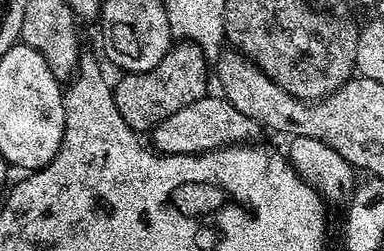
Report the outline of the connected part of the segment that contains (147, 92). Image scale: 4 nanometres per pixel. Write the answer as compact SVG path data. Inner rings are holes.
M177 43L170 53L160 54L153 68L142 73L127 73L118 85L112 86L113 106L119 111L122 120L134 131L152 130L161 118L195 103L206 96L205 64L207 58L197 45Z

